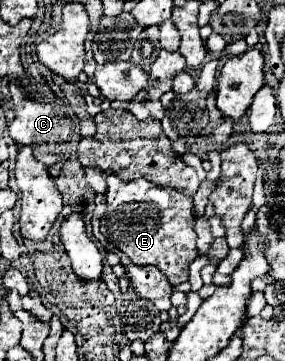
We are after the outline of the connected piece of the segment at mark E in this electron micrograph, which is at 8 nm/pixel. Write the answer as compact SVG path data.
M118 176L106 178L106 214L100 222L100 232L110 244L122 250L138 266L156 266L172 286L188 280L188 266L198 258L192 198L176 188L156 188L140 178L122 182Z

